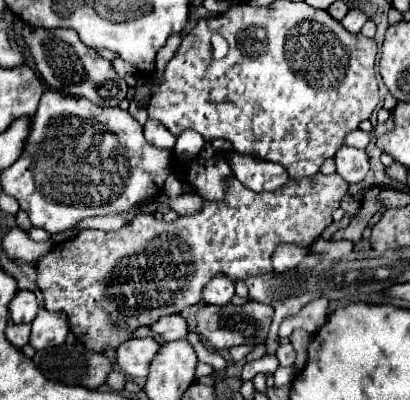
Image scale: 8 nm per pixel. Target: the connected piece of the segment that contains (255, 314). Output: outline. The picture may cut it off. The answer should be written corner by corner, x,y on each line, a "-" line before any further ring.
249,301
247,305
241,307
215,307
215,305
201,305
197,313
197,327
211,343
213,349
223,349
223,347
233,347
233,345
259,345
267,341
267,333
271,327
273,319
273,307
257,301

